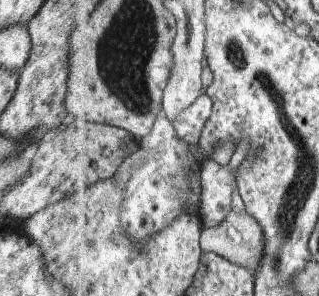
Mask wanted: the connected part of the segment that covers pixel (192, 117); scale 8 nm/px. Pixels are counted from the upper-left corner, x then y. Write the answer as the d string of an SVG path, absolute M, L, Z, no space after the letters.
M201 95L193 106L190 106L173 123L175 132L183 136L190 146L199 143L204 128L212 117L214 100L208 95Z

